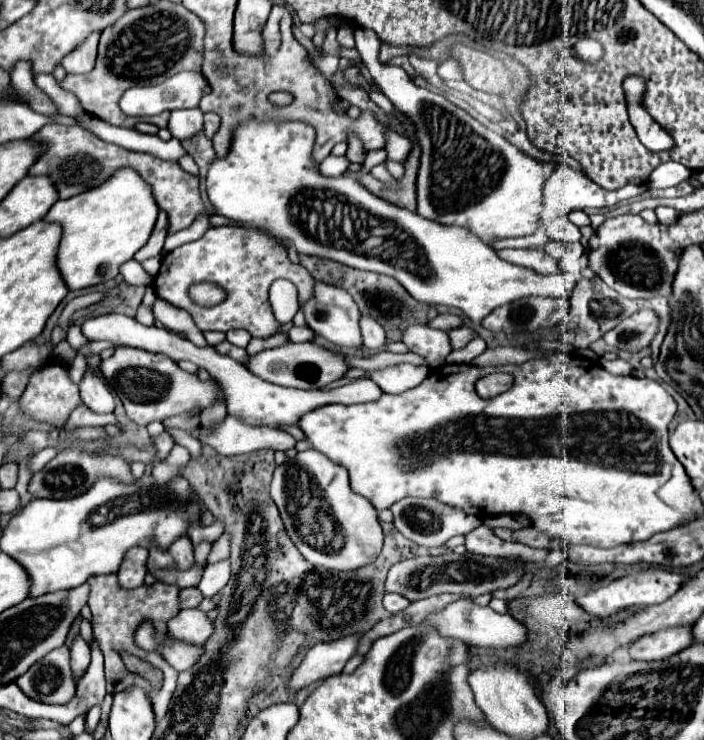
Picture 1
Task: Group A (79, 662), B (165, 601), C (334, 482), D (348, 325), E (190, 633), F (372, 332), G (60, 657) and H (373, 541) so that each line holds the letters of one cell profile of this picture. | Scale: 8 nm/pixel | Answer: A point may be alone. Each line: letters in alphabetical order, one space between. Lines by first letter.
A
B
C H
D
E
F
G

